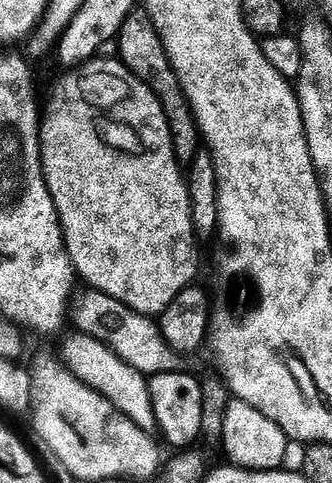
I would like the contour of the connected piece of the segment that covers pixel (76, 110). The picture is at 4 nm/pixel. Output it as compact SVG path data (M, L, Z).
M97 56L92 58L90 62L76 65L68 74L63 74L59 78L59 83L55 86L55 91L51 94L51 103L45 106L45 113L41 118L39 128L39 151L43 157L43 175L45 176L45 184L49 188L49 192L53 196L53 204L59 213L59 222L63 225L63 239L67 245L67 251L71 257L71 263L75 265L76 275L80 279L83 278L86 284L92 290L100 290L109 296L113 296L113 300L117 300L121 304L125 304L131 310L135 310L139 314L148 316L161 316L167 311L167 306L173 302L179 293L189 285L196 281L195 278L199 274L199 258L195 255L195 226L196 223L191 217L191 195L189 193L188 183L183 182L183 174L181 163L175 156L175 145L171 143L171 128L167 121L167 113L163 111L163 104L159 97L153 93L141 79L131 74L121 82L121 88L109 98L109 102L125 102L125 110L129 116L129 120L141 128L143 136L147 138L147 142L151 142L149 148L153 148L153 152L131 152L125 148L119 148L115 144L111 144L103 130L99 128L99 108L97 108Z

